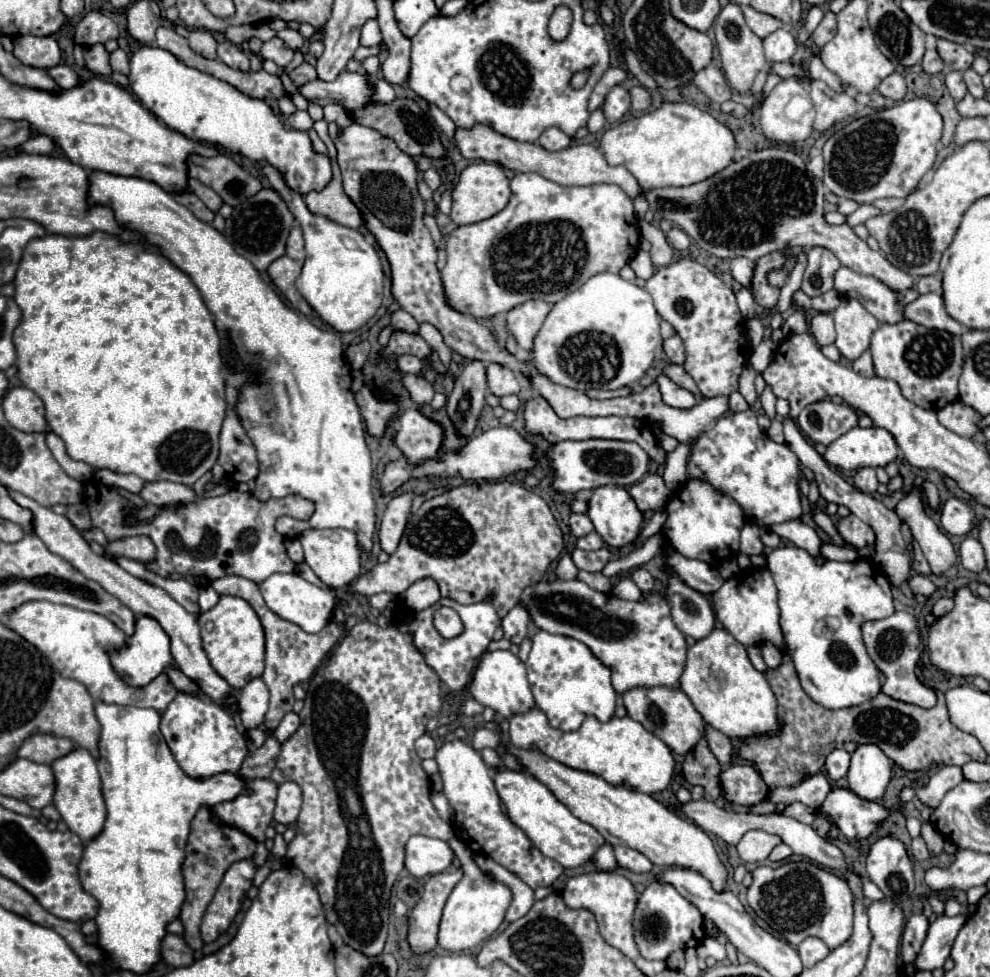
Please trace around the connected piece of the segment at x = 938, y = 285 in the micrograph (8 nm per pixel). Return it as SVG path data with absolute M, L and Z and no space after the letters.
M938 272L938 274L932 274L932 276L920 278L918 284L916 284L916 290L918 290L920 294L930 294L930 292L942 294L942 274Z

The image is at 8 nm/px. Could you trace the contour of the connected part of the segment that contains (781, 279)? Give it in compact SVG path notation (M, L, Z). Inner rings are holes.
M776 268L776 270L770 270L768 272L768 284L770 286L776 286L776 288L782 288L788 280L788 270L786 268Z

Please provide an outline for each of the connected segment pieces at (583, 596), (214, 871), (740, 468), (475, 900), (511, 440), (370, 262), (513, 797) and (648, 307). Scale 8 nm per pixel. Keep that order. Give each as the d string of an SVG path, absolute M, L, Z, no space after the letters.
M556 580L556 582L538 582L536 586L526 588L522 592L520 602L526 604L538 628L550 634L562 634L584 642L612 670L612 684L620 696L632 688L654 688L654 686L678 688L680 686L680 676L684 672L688 646L684 640L684 634L672 622L670 606L660 592L650 592L650 596L638 602L628 602L606 592L596 592L580 580L568 580L568 582Z
M202 806L192 824L190 824L190 834L186 840L186 858L182 864L182 876L184 876L184 886L186 886L186 898L180 910L180 920L184 924L184 940L192 950L202 948L202 938L200 938L200 920L224 876L224 872L230 868L230 864L238 860L252 858L256 850L256 840L244 832L240 832L234 826L218 824L212 820L212 810L208 806Z
M756 412L726 414L706 430L692 446L688 460L688 474L710 480L714 488L732 496L744 510L746 518L760 528L798 520L802 514L798 492L798 456L786 446L778 444L764 434L756 424Z
M452 838L448 844L454 850L456 858L460 860L464 876L446 900L438 928L438 946L446 952L464 952L480 946L498 930L498 926L504 920L506 908L510 906L510 890L504 884L490 880L490 876L486 876L484 872L478 872L478 866L470 856L470 848L466 848L462 840Z
M498 426L492 430L482 432L480 436L474 436L468 440L468 444L460 452L448 452L442 458L432 458L424 464L410 466L404 458L392 462L386 466L382 476L382 492L390 494L396 488L400 488L408 478L426 478L426 476L456 476L460 474L466 480L500 480L504 476L516 474L516 472L532 472L536 466L534 460L534 444L528 442L522 434L518 434L510 426Z
M264 164L262 170L270 180L272 188L280 192L280 196L286 200L290 212L300 222L304 232L306 260L302 274L296 280L298 292L318 312L322 322L332 326L336 332L354 332L362 328L382 304L384 272L374 246L368 244L360 232L334 224L324 216L314 216L306 208L302 196L286 186L284 176L272 164Z
M500 768L494 774L494 784L500 800L506 804L506 812L514 824L518 824L532 844L548 858L560 862L564 868L578 868L586 864L594 852L602 846L600 832L578 820L540 780L526 772L510 772L508 768Z
M602 272L598 276L592 276L586 284L582 284L582 288L570 292L570 296L564 296L552 306L540 332L534 338L528 360L538 374L548 376L548 380L552 380L554 384L568 386L578 392L586 392L590 388L616 390L636 384L652 366L654 350L660 348L660 316L652 304L652 296L644 288L620 278L618 274Z

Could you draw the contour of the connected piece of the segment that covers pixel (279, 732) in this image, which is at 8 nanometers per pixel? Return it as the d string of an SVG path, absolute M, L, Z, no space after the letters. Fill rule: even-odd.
M288 712L288 714L282 718L280 726L278 726L272 734L274 734L274 738L276 738L278 742L286 742L286 740L298 730L298 726L300 726L300 716L298 716L296 712Z

